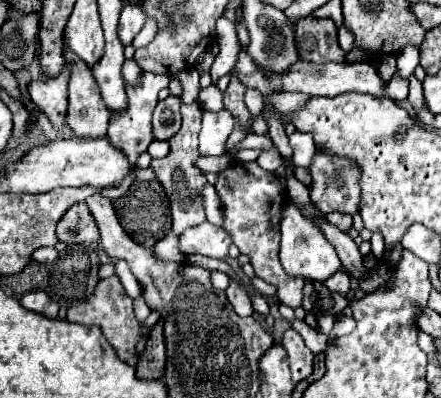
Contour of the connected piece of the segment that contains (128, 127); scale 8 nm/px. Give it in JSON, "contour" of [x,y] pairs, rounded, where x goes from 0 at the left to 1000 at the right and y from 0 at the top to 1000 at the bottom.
{"contour":[[[324,183],[315,219],[288,214],[288,244],[293,244],[288,284],[252,294],[252,309],[247,309],[247,354],[252,354],[252,364],[261,364],[270,379],[279,379],[288,389],[297,415],[306,415],[311,394],[324,379],[333,379],[338,359],[347,354],[347,339],[342,339],[342,284],[347,284],[347,274],[351,274],[351,264],[361,254],[356,234],[370,219],[379,219],[383,204],[388,204],[388,193],[370,193],[370,188],[351,188],[351,183]]]}

